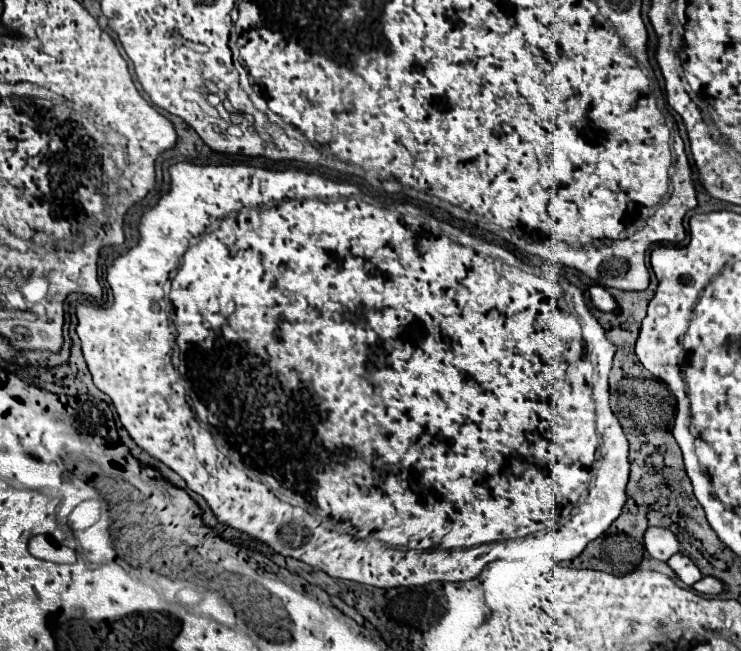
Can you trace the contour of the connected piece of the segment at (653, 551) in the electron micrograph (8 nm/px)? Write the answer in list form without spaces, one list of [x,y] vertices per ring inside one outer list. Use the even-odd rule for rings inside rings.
[[[648,528],[644,534],[644,548],[652,558],[666,562],[672,554],[680,550],[680,542],[666,528]]]

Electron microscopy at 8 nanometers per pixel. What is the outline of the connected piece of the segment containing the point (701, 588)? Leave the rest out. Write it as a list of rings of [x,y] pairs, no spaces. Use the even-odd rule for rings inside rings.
[[[704,576],[704,578],[700,578],[692,588],[694,588],[696,592],[700,592],[700,594],[720,594],[720,592],[724,590],[724,584],[722,584],[720,580],[712,578],[712,576]]]

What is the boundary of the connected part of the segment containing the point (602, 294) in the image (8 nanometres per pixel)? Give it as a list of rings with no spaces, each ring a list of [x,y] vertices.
[[[592,286],[590,288],[590,300],[598,310],[604,310],[604,312],[612,312],[616,308],[614,298],[608,294],[608,290],[604,286]]]

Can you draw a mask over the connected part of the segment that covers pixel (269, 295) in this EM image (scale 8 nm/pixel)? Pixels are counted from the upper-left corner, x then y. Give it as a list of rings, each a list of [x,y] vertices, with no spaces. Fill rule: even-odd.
[[[178,162],[178,164],[172,164],[168,168],[170,172],[170,190],[168,194],[164,194],[158,204],[144,212],[140,216],[140,222],[138,222],[138,234],[140,234],[140,240],[138,244],[128,250],[126,254],[118,256],[110,266],[110,286],[112,286],[112,294],[114,294],[114,302],[110,306],[92,306],[92,304],[78,304],[76,306],[76,316],[78,316],[78,336],[80,336],[80,342],[82,342],[82,352],[84,352],[84,358],[86,358],[86,364],[88,364],[88,370],[94,378],[94,384],[112,398],[114,402],[114,408],[120,416],[120,422],[122,426],[128,430],[128,434],[132,436],[132,440],[144,450],[148,452],[152,458],[164,462],[168,468],[172,468],[176,474],[180,474],[188,488],[194,490],[196,494],[200,494],[208,506],[212,508],[212,512],[216,514],[216,518],[222,522],[222,524],[228,524],[240,532],[246,532],[248,536],[252,538],[258,538],[262,540],[264,544],[268,544],[270,548],[274,548],[278,554],[282,556],[290,556],[290,558],[296,558],[296,560],[302,560],[310,566],[314,566],[316,570],[322,570],[326,574],[330,574],[332,578],[342,578],[342,580],[352,580],[352,582],[360,582],[360,584],[368,584],[368,586],[376,586],[376,588],[396,588],[396,586],[424,586],[424,584],[430,584],[434,580],[442,580],[442,582],[462,582],[462,580],[472,580],[476,576],[480,576],[480,572],[486,568],[486,564],[490,564],[492,560],[512,560],[512,558],[518,558],[518,554],[510,554],[510,544],[514,544],[516,538],[526,538],[530,534],[546,534],[548,528],[560,528],[562,526],[562,536],[564,536],[564,544],[562,544],[562,562],[564,560],[572,560],[576,558],[588,542],[596,540],[600,534],[604,534],[610,524],[622,514],[622,506],[626,504],[626,484],[629,479],[630,472],[630,459],[629,459],[629,443],[622,432],[622,426],[620,422],[616,420],[616,416],[611,410],[610,404],[608,404],[608,372],[612,369],[612,358],[616,354],[616,346],[606,338],[606,332],[604,328],[600,326],[600,322],[590,314],[588,306],[586,306],[586,300],[582,298],[582,292],[564,282],[566,286],[562,286],[560,282],[560,274],[556,270],[552,272],[542,272],[542,276],[536,276],[532,272],[530,266],[526,266],[524,262],[520,262],[512,252],[500,248],[500,246],[494,246],[494,244],[488,244],[486,240],[476,237],[466,230],[460,228],[454,228],[452,224],[442,220],[436,220],[432,216],[416,216],[416,222],[414,226],[408,226],[402,216],[394,210],[388,210],[388,208],[378,208],[374,204],[368,204],[367,200],[361,200],[361,195],[363,193],[354,184],[347,181],[337,181],[332,182],[332,179],[324,178],[323,176],[316,174],[304,172],[302,170],[294,169],[283,169],[283,170],[270,170],[266,168],[258,168],[258,166],[248,166],[248,164],[206,164],[206,166],[200,166],[200,164],[192,164],[192,162]],[[170,280],[170,304],[172,304],[172,310],[170,310],[170,320],[168,320],[168,314],[166,314],[166,300],[164,300],[164,285]],[[176,328],[176,344],[180,348],[180,374],[178,370],[172,364],[172,345],[175,342],[175,336],[173,331]],[[234,360],[240,360],[238,364],[238,382],[242,382],[242,388],[238,390],[238,382],[236,382],[236,376],[232,374],[232,368],[234,366]],[[244,394],[246,394],[246,400],[248,400],[248,412],[252,412],[252,416],[248,416],[246,412],[246,404],[242,402]],[[200,424],[212,432],[212,436],[216,438],[222,438],[228,448],[226,448],[226,454],[238,454],[242,458],[242,464],[248,468],[248,470],[256,470],[260,474],[266,474],[272,478],[272,484],[262,484],[258,480],[252,480],[248,478],[244,472],[240,472],[228,458],[222,456],[222,452],[216,448],[210,432],[206,432]],[[260,426],[264,428],[264,438],[276,438],[276,448],[264,448],[264,438],[262,438],[262,432],[260,432]],[[392,474],[406,474],[410,476],[410,482],[402,482],[400,486],[396,486],[396,482],[392,480],[394,476]]]

